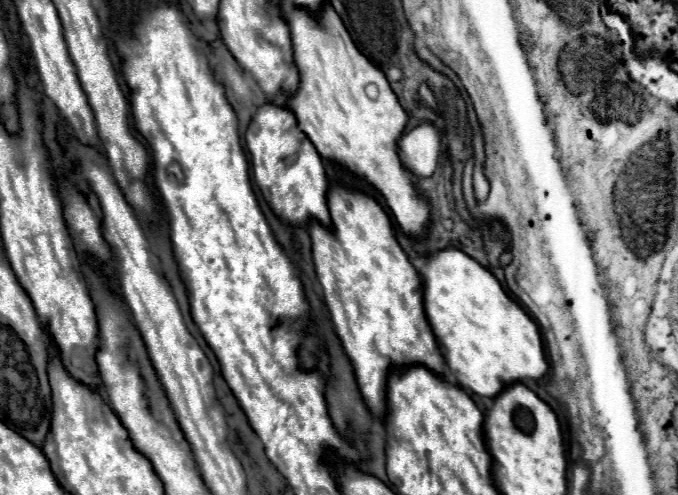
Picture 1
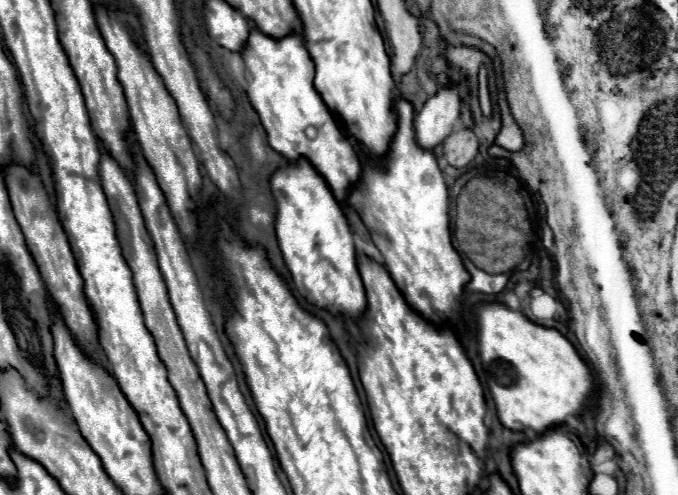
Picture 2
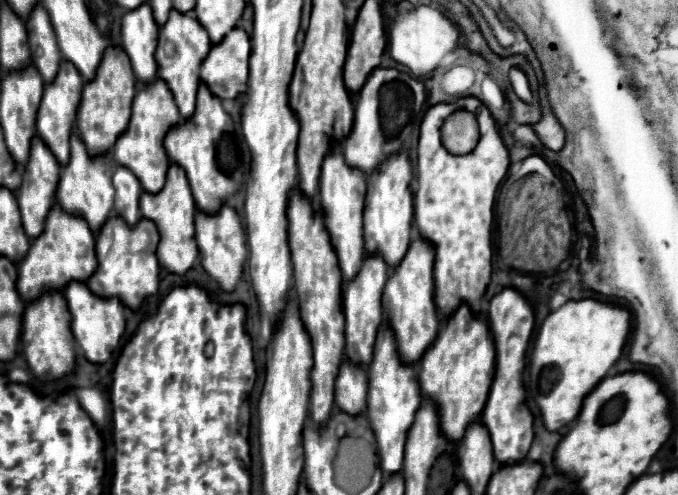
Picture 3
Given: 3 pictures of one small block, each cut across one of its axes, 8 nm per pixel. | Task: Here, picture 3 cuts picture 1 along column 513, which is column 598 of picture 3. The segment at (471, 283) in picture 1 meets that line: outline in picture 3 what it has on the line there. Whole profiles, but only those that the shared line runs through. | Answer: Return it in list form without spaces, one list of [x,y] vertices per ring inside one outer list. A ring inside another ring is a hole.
[[[592,298],[568,300],[542,322],[528,364],[526,392],[540,406],[548,430],[558,430],[572,422],[584,396],[600,384],[606,372],[618,362],[630,336],[630,312],[618,304],[600,304]]]

